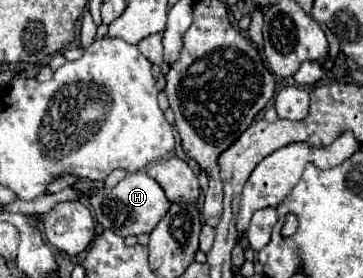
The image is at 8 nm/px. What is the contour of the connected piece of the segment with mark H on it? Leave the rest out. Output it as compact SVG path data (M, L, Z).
M133 172L127 174L117 186L113 188L99 188L93 190L89 194L89 204L95 212L97 222L105 228L105 230L113 230L117 236L139 236L139 234L149 234L157 222L161 220L161 214L165 214L165 210L169 208L169 200L165 198L165 192L161 190L161 186L145 172Z

